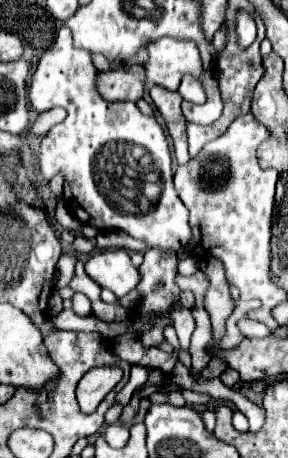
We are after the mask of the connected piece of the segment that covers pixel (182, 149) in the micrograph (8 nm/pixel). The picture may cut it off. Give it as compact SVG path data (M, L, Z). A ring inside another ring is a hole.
M154 85L150 89L150 97L156 105L156 109L160 111L160 115L166 121L168 133L172 137L172 145L174 145L174 155L178 163L188 163L190 155L188 155L188 145L186 145L186 119L180 111L180 103L182 97L176 91L168 91L164 87Z

